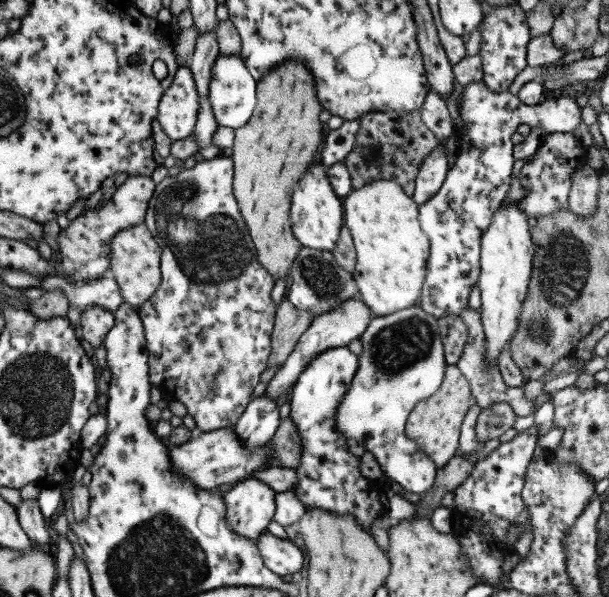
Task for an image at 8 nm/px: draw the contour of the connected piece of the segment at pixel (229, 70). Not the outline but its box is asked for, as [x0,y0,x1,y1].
[208,53,257,129]

